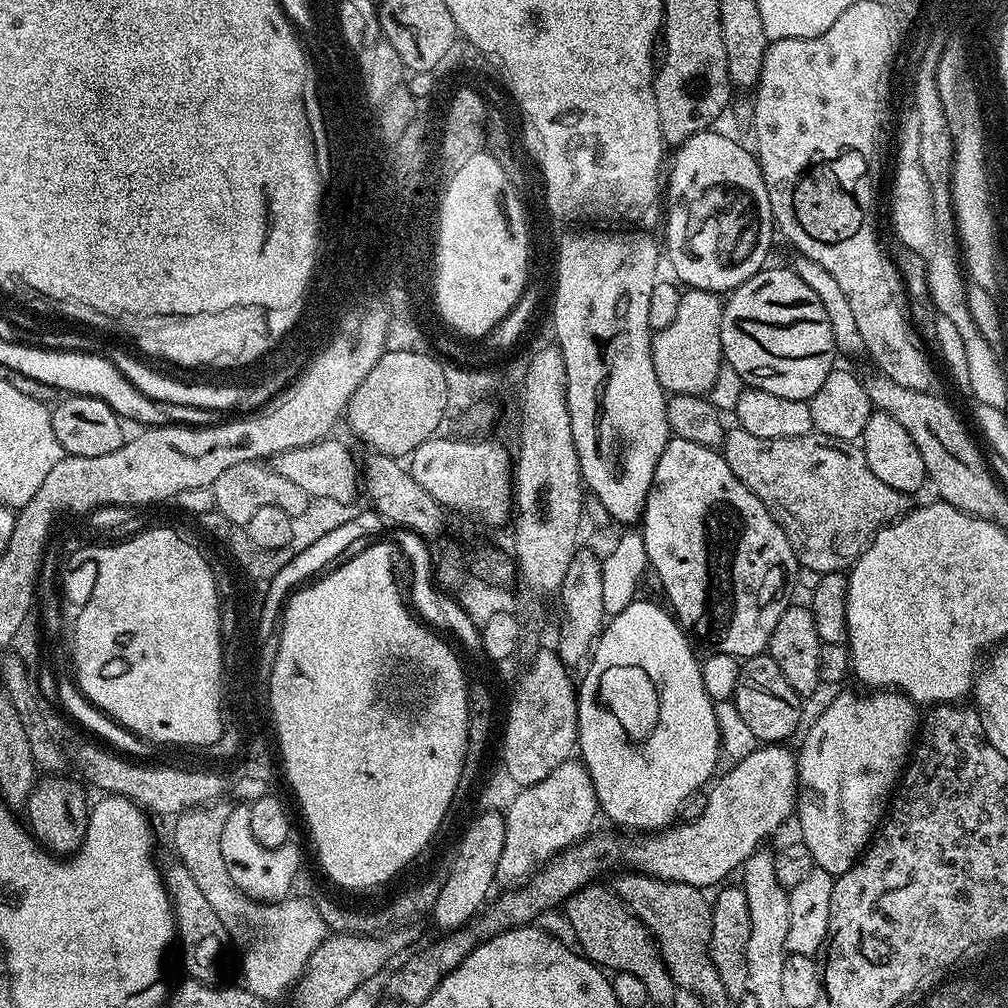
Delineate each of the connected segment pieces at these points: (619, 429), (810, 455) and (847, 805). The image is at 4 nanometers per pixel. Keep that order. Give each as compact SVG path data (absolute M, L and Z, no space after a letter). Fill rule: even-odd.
M632 230L626 236L571 236L564 241L563 259L555 265L556 270L556 301L552 304L552 324L556 327L555 343L560 349L562 358L566 362L566 382L568 383L568 405L570 406L570 426L574 434L574 446L578 450L580 459L580 474L587 491L598 498L608 511L609 517L616 520L620 526L632 526L644 515L644 503L654 478L654 470L658 466L658 458L662 458L662 450L667 446L670 433L666 422L666 393L658 382L658 374L654 374L652 361L652 337L650 326L650 294L658 279L656 267L662 260L662 248L656 245L656 240L648 232Z
M738 426L729 427L724 433L722 455L726 466L730 466L738 482L749 488L780 523L796 551L797 561L821 574L851 569L861 552L872 543L873 536L885 524L899 520L910 508L909 497L905 493L894 490L894 486L886 486L886 482L870 470L863 451L851 452L848 448L851 447L816 434L767 440L754 438L754 434L746 434L746 430Z
M876 690L865 700L859 700L852 692L844 692L834 697L825 706L824 713L809 726L796 757L796 820L800 822L801 841L821 871L840 875L852 868L867 849L913 751L922 724L921 713L916 712L919 712L917 705L899 690Z

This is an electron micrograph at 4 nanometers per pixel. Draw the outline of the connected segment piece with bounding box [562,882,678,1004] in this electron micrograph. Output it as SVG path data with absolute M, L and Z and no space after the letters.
M600 882L587 884L564 901L562 911L576 935L575 943L579 951L593 964L599 964L605 970L613 968L613 973L635 978L643 985L647 999L656 1004L675 1002L678 989L668 973L668 967L664 965L660 945L648 933L648 927L620 901L611 887L603 888Z

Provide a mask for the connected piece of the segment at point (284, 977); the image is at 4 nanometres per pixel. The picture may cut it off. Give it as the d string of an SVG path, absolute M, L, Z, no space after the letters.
M210 803L203 807L187 808L175 817L176 825L172 828L172 844L176 847L179 863L190 870L190 878L194 878L198 890L202 890L206 902L214 909L214 914L218 914L222 926L233 937L241 936L248 940L244 944L244 980L243 987L247 988L258 998L265 1002L272 1002L279 998L280 994L287 990L304 974L304 968L308 965L310 954L329 935L329 928L324 924L324 919L320 913L320 905L314 899L307 900L304 896L289 895L283 900L275 902L261 902L252 899L230 878L230 870L226 870L226 858L222 858L222 826L226 826L226 818L229 814L227 807L223 808L223 803Z

